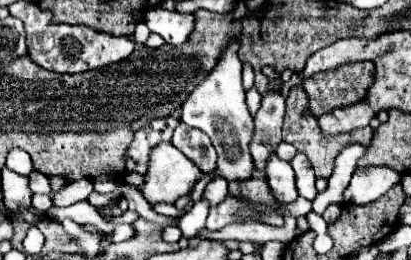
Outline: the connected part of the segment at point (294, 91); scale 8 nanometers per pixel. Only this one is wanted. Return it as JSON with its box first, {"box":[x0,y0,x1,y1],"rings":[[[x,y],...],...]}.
{"box":[283,85,373,179],"rings":[[[301,85],[291,87],[289,97],[287,97],[287,113],[285,113],[285,125],[283,125],[283,141],[295,145],[297,151],[301,151],[301,153],[305,153],[309,157],[309,161],[311,161],[317,177],[329,179],[331,173],[333,173],[335,157],[341,153],[341,149],[347,147],[347,145],[353,145],[353,143],[361,143],[361,145],[367,147],[371,143],[373,129],[371,127],[363,127],[363,129],[355,129],[351,133],[341,133],[341,135],[335,135],[335,137],[323,137],[321,131],[319,131],[317,119],[307,113],[307,107],[309,107],[309,103],[307,103],[307,95],[305,95],[303,87]]]}

